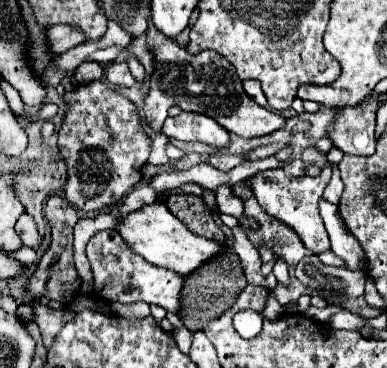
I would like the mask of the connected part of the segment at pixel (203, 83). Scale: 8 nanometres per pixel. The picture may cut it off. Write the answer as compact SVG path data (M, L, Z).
M147 18L147 50L153 56L153 72L151 72L151 86L149 96L145 98L145 120L155 130L161 132L161 124L167 118L167 110L177 104L185 112L197 112L211 116L217 120L225 130L243 138L257 138L271 134L285 126L287 118L281 112L263 108L255 104L243 90L239 76L235 74L233 64L221 58L217 52L203 50L199 54L189 54L181 48L173 38L159 32L151 18Z

